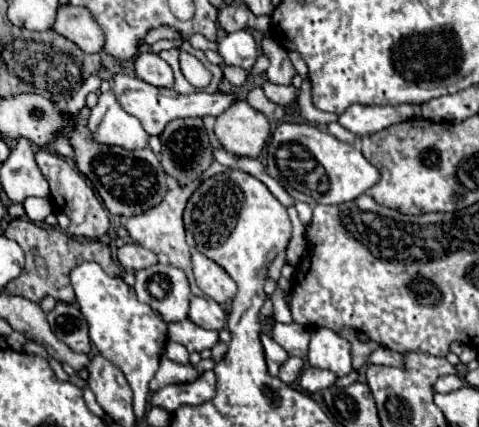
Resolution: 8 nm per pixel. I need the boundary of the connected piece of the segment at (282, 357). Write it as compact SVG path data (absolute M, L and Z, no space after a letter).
M262 334L262 346L264 346L264 352L266 352L266 364L268 364L268 372L272 376L278 376L278 370L280 366L288 360L288 352L276 342L272 340L268 334Z

